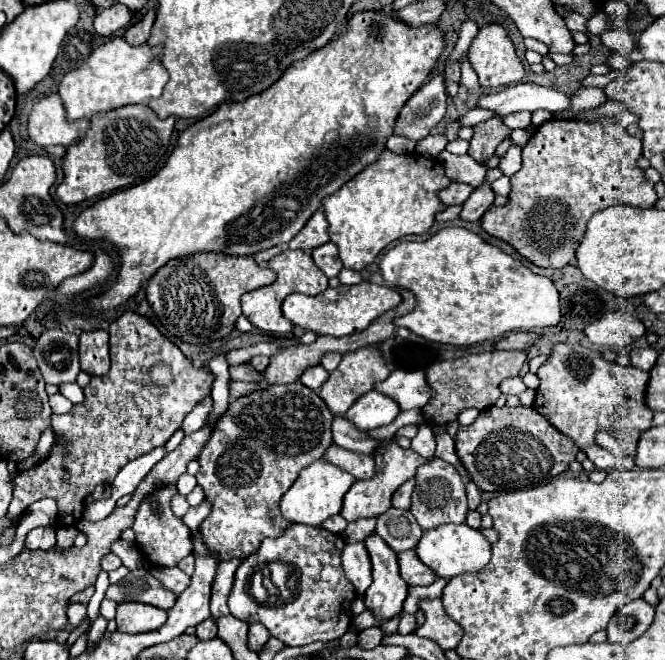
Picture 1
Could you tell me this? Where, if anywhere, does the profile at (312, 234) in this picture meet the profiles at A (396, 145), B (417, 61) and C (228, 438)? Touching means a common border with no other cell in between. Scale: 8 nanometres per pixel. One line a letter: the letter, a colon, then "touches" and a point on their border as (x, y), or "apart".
A: apart
B: touches (303, 225)
C: apart

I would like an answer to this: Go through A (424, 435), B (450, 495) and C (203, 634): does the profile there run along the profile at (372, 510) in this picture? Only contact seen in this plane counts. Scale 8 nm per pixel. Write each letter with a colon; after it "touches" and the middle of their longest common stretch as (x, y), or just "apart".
A: touches (418, 454)
B: touches (419, 467)
C: apart

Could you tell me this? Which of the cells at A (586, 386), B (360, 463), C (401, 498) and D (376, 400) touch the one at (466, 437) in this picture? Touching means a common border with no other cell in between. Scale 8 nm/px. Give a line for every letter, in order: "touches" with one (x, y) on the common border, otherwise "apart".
A: touches (555, 427)
B: apart
C: apart
D: apart

